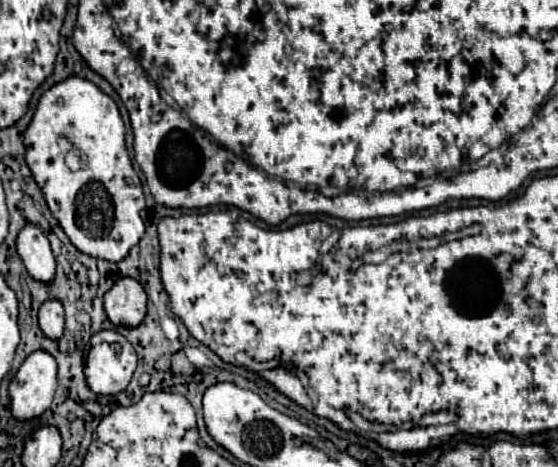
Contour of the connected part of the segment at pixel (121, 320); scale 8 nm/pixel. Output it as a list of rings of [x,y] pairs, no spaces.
[[[119,278],[103,300],[105,312],[115,326],[135,328],[147,314],[147,294],[135,278]]]

